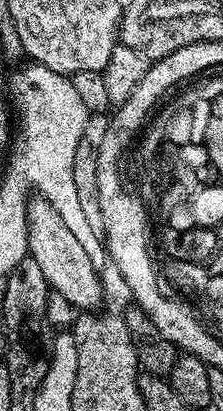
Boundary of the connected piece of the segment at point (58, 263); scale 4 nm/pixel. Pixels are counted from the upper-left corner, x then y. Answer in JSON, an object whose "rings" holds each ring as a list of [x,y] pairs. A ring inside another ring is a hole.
{"rings":[[[30,198],[27,209],[27,241],[29,242],[28,258],[39,264],[43,277],[47,277],[50,288],[61,294],[76,309],[89,313],[101,303],[102,272],[91,265],[78,239],[63,225],[63,217],[46,199]]]}

